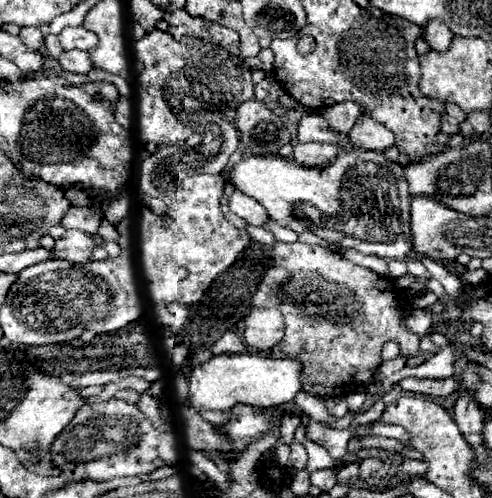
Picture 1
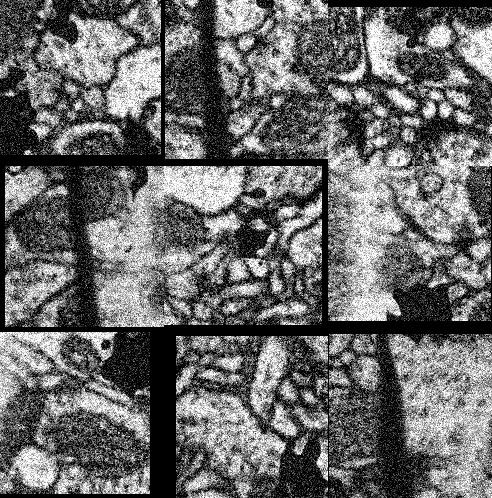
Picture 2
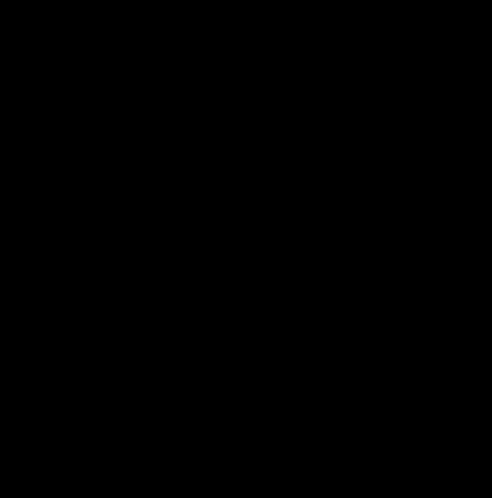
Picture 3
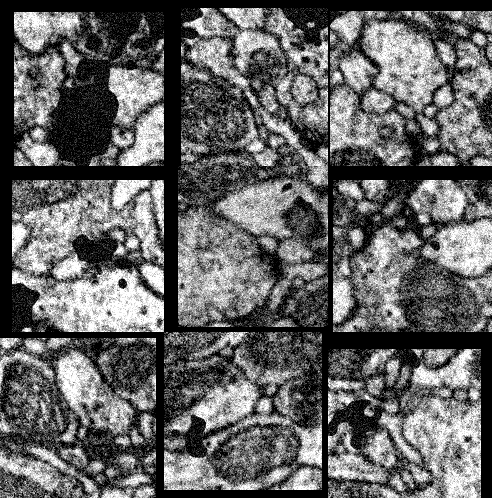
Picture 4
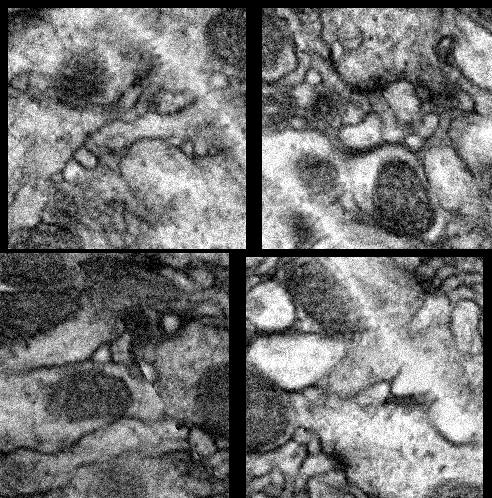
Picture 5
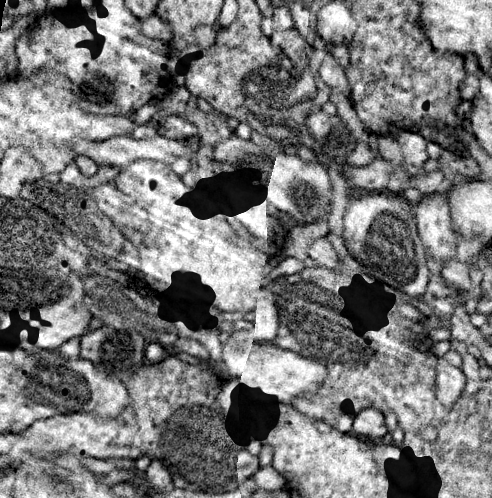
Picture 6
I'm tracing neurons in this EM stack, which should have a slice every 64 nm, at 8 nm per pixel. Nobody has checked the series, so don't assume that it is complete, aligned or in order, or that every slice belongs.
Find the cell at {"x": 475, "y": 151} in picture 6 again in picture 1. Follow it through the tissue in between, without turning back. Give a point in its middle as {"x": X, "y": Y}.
{"x": 480, "y": 120}

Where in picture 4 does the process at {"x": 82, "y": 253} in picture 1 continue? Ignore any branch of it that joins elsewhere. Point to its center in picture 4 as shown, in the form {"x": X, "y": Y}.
{"x": 381, "y": 450}

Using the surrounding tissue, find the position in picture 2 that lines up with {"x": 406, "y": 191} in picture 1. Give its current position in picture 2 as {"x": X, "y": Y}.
{"x": 362, "y": 20}

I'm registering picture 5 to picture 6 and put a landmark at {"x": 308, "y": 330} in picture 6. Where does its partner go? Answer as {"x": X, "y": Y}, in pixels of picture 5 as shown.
{"x": 327, "y": 308}

